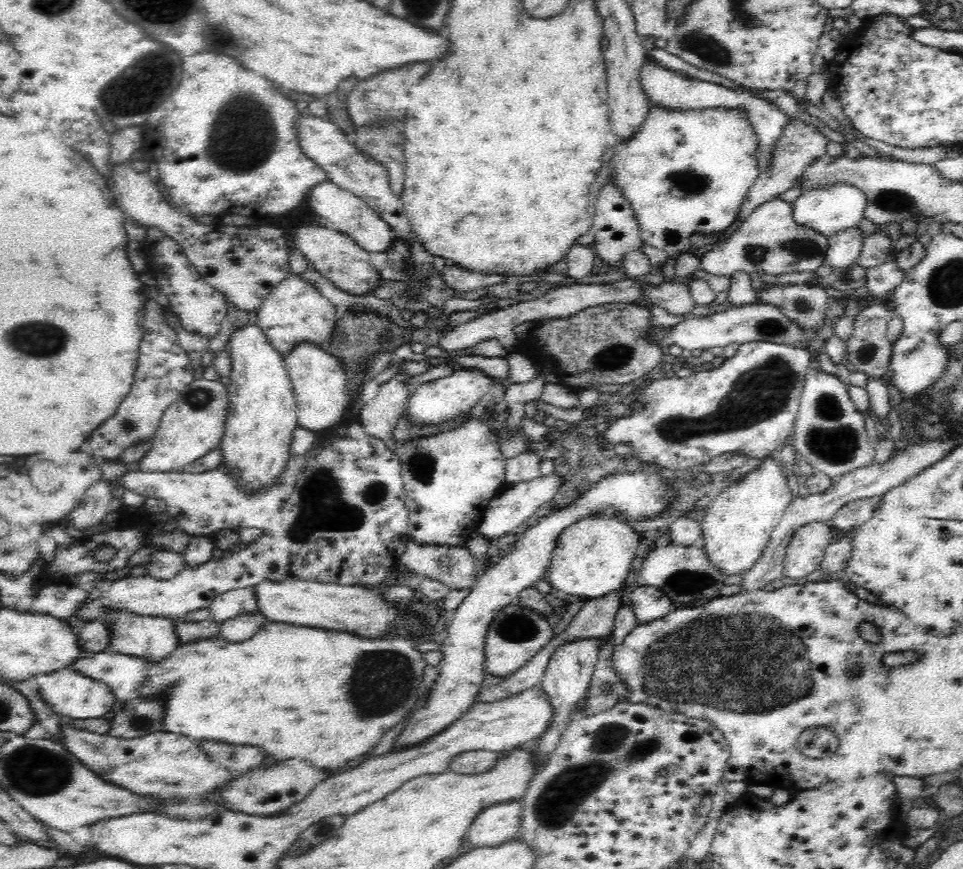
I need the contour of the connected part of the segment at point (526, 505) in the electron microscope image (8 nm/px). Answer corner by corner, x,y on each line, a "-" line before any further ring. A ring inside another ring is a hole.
554,473
549,475
541,475
534,480
523,483
511,483
506,488
496,495
488,505
488,510
483,514
483,521
477,528
476,533
484,538
489,538
490,541
495,538
504,536
506,532
510,532
516,526
520,526
524,520
534,516
536,510
554,498
558,487
562,486
563,480

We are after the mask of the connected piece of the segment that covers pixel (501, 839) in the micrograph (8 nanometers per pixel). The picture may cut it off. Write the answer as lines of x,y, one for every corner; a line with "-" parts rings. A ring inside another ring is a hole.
520,801
496,804
482,810
468,827
468,841
476,848
500,846
520,834
523,807

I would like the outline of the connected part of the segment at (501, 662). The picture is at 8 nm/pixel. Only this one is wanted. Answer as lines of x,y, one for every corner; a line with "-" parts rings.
522,604
505,606
494,614
485,640
484,670
492,675
511,675
530,661
554,636
546,616

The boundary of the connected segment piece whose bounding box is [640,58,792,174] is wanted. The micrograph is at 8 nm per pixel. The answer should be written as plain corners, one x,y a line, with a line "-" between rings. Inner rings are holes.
648,58
643,62
640,69
640,85
642,85
644,94
647,94
650,105
667,108
668,110
700,110
706,108
723,108
724,110
737,108
743,110
747,114
748,122
751,122
759,142
759,147
755,152
759,174
770,170
772,148
776,146
788,122
792,120
792,117
780,110
776,104
766,100
766,98
760,98
754,89
744,85
740,85
738,88
728,88
716,82
693,78
662,66
660,63
652,63
652,61
648,61

